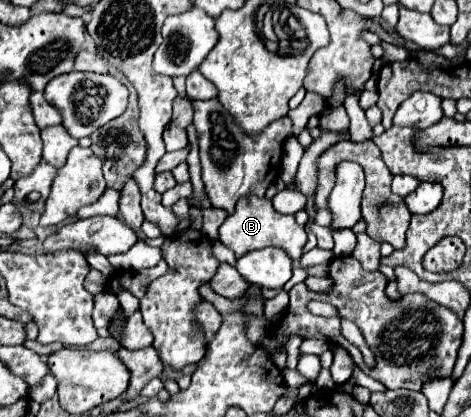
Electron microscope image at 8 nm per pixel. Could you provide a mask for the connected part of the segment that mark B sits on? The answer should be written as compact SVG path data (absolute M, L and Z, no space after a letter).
M245 196L235 212L225 218L225 222L219 228L219 240L235 252L235 256L243 256L251 250L261 250L267 246L277 246L283 248L291 260L301 260L303 256L303 246L307 244L307 232L303 226L295 222L295 216L285 216L279 214L269 198L257 198L257 196Z

